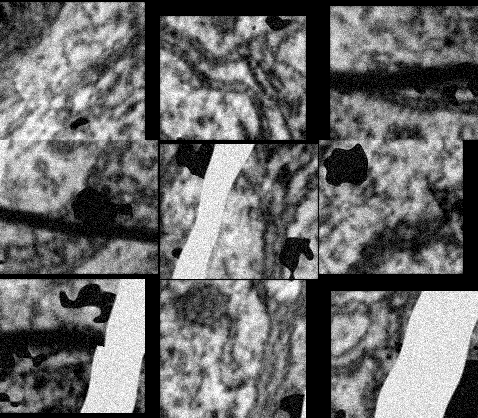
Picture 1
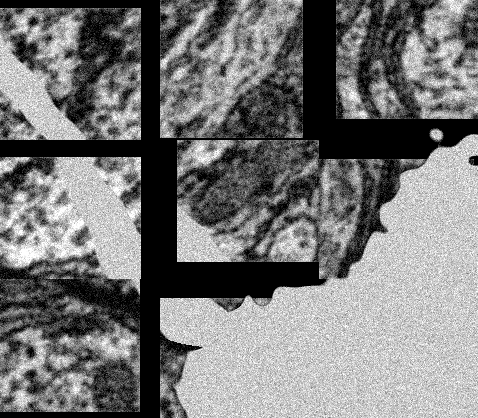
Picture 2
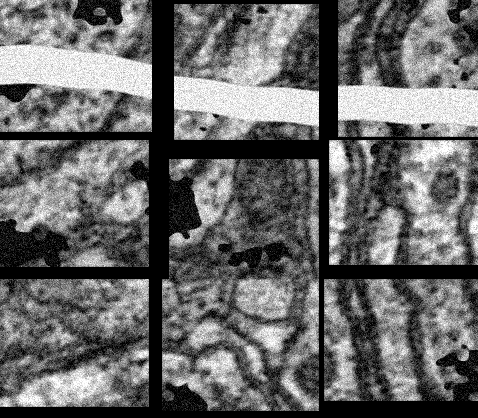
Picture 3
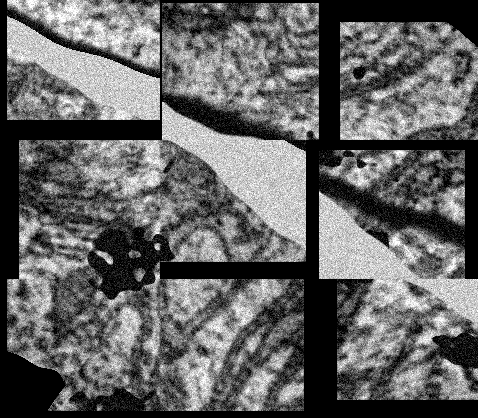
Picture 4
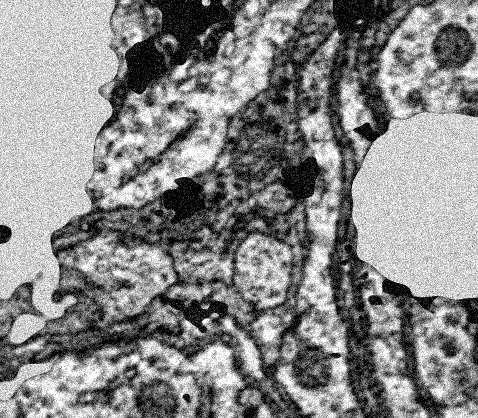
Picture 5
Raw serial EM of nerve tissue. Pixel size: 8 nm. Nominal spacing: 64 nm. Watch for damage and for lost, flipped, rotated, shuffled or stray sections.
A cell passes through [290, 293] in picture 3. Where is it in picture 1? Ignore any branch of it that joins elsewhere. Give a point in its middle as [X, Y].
[341, 332]

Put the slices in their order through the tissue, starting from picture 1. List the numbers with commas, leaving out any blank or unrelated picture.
1, 2, 4, 5, 3

